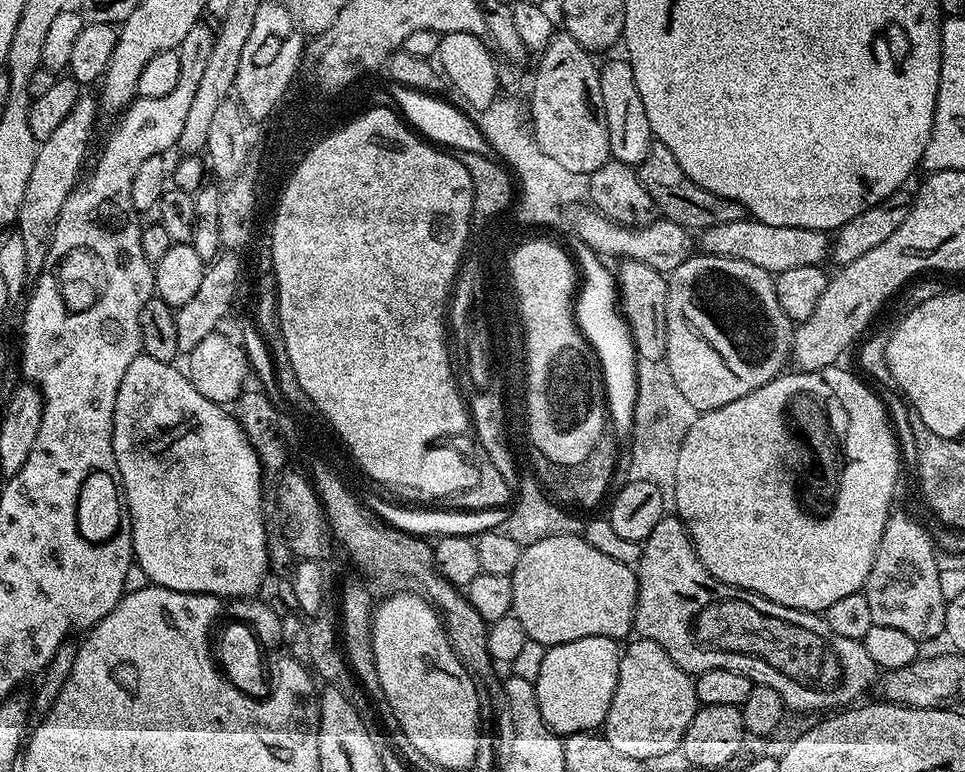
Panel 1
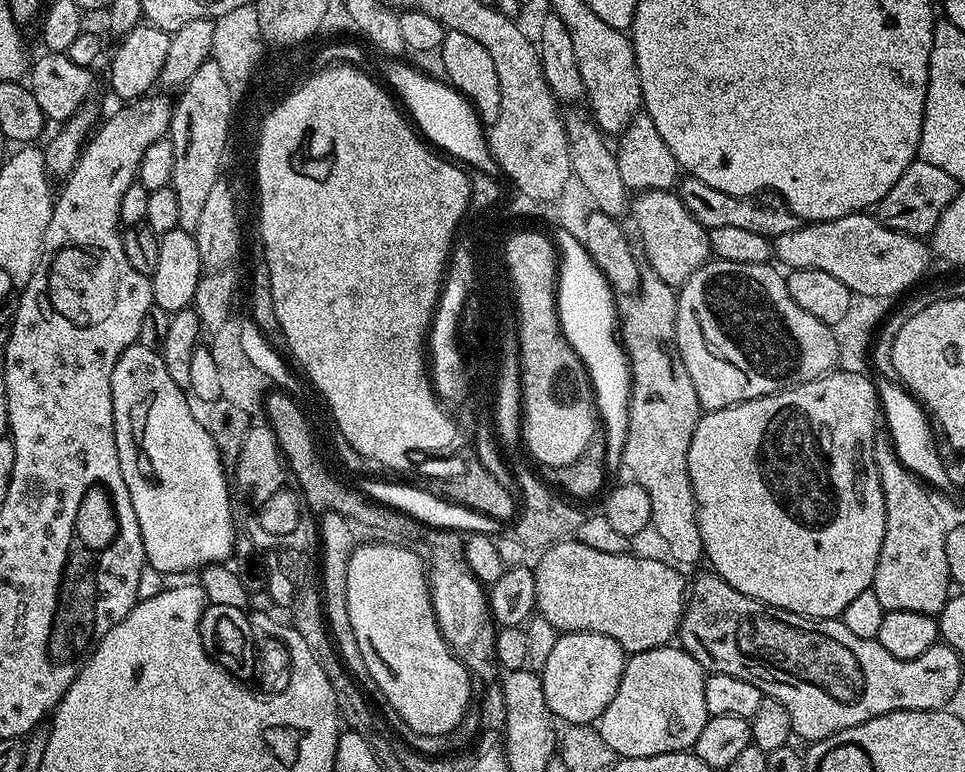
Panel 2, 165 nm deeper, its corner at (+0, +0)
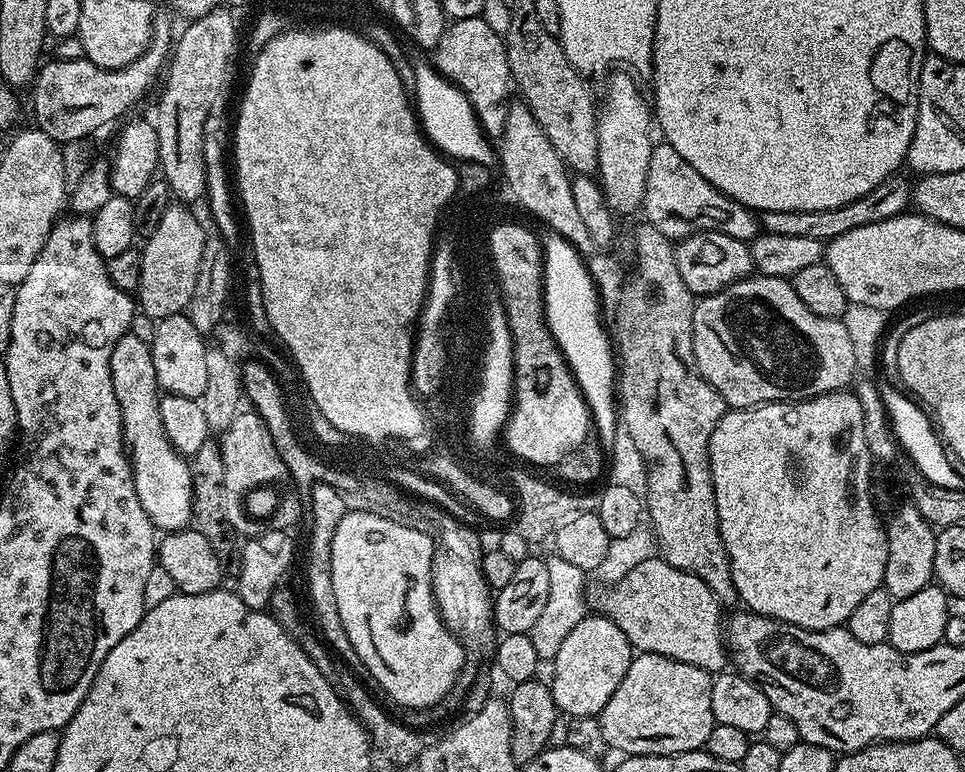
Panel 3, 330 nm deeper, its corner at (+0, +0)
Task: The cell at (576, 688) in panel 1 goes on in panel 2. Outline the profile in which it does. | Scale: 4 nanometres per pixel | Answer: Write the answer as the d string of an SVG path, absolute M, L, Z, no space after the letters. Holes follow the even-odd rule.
M565 632L557 635L554 650L550 654L550 658L546 658L546 666L542 673L546 706L550 706L553 717L565 725L592 724L599 721L606 706L610 706L610 698L614 698L614 694L618 694L618 682L622 682L625 659L626 653L623 646L614 642L614 638L606 638L606 634Z

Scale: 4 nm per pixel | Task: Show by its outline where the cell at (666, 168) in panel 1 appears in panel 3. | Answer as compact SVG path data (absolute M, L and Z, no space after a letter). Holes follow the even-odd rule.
M904 174L887 176L870 194L862 194L862 198L854 198L854 202L846 202L846 206L838 206L834 210L782 210L766 212L759 217L758 224L763 231L774 234L790 234L797 238L818 238L822 241L838 238L838 234L846 234L846 230L858 230L858 226L870 226L874 222L882 222L886 218L907 213L912 204L912 184Z

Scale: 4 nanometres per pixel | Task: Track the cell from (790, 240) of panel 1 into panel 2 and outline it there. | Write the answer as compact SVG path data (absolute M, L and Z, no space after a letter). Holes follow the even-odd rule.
M867 211L852 212L848 216L833 220L801 223L800 227L790 230L790 234L775 237L774 256L777 261L781 260L779 263L785 269L813 268L814 270L826 270L826 274L838 278L838 282L842 282L842 286L849 288L852 293L886 295L891 298L898 297L899 292L904 292L911 284L918 283L923 278L928 263L934 260L929 245L923 239L907 236L898 230L890 230L886 226L882 226L882 222Z

